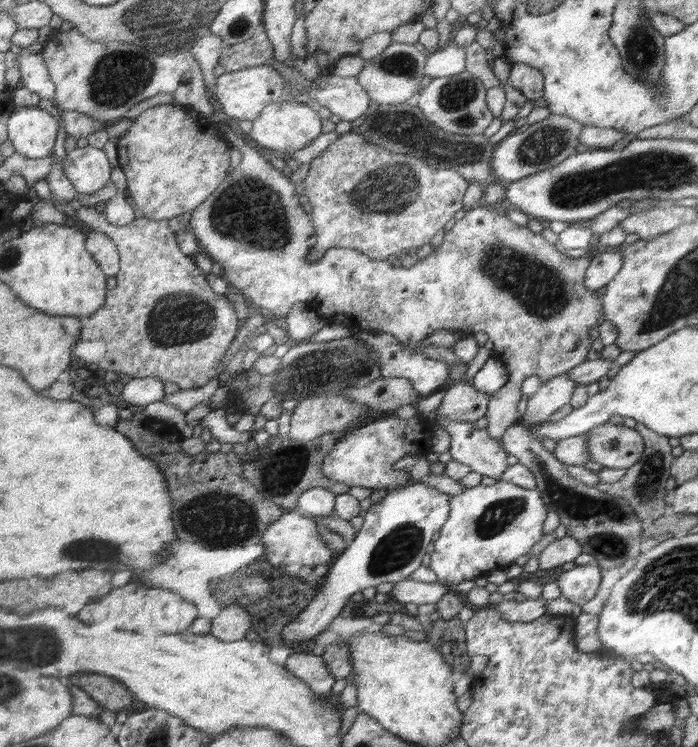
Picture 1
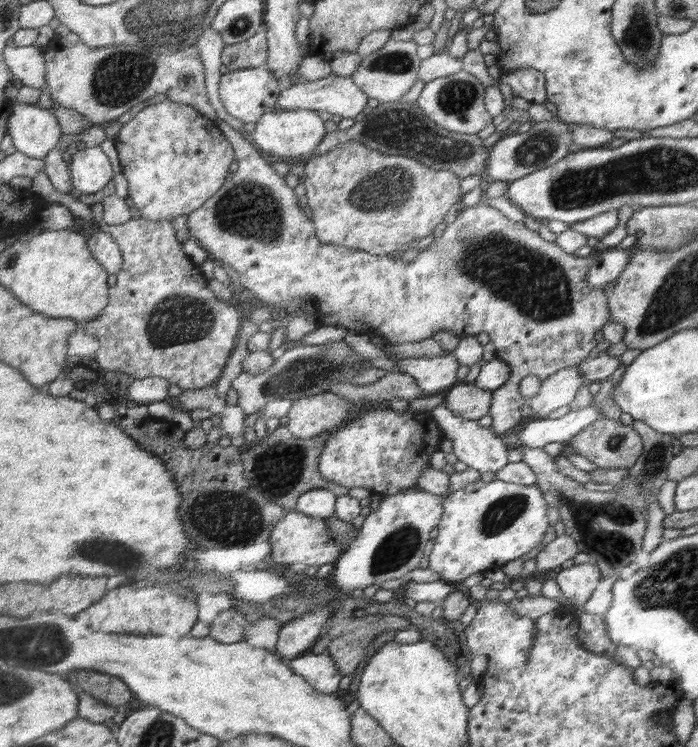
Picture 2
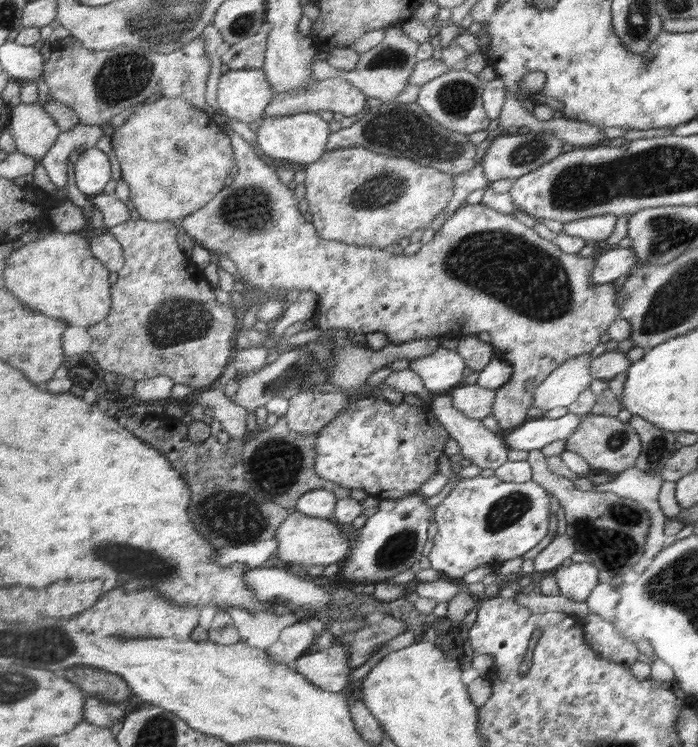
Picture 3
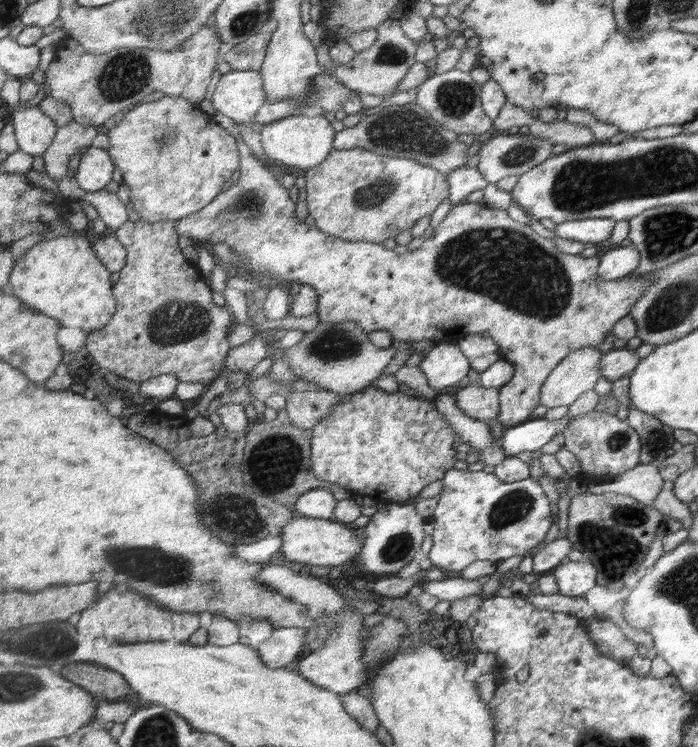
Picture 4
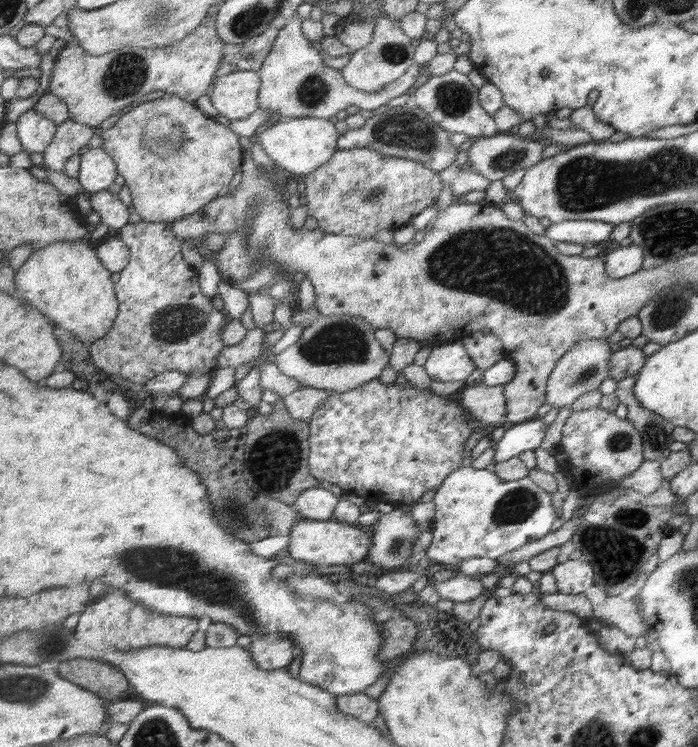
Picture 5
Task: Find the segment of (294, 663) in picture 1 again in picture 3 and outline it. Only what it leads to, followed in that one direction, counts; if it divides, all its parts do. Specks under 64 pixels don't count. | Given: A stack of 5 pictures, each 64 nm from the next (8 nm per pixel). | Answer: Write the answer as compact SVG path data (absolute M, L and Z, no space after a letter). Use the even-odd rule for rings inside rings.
M338 641L317 653L302 654L296 659L297 668L305 679L327 691L340 693L350 686L354 668L348 665L350 649Z

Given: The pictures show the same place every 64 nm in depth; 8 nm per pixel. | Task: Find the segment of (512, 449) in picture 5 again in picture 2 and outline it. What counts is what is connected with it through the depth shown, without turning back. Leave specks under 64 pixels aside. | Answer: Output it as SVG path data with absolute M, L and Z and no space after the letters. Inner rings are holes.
M596 400L592 405L583 410L570 411L562 418L550 420L540 418L530 420L524 427L516 429L508 436L508 441L513 446L544 448L548 442L566 443L580 431L587 429L598 418Z

